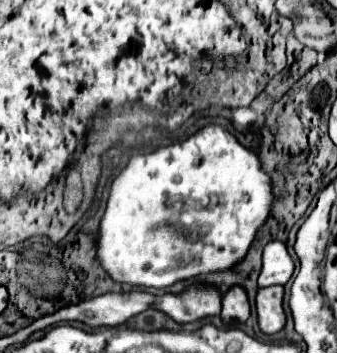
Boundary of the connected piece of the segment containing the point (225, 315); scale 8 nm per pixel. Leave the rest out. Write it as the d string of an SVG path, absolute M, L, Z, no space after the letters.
M231 287L227 291L227 295L223 297L223 311L221 311L221 321L225 325L231 323L245 323L251 315L251 307L249 307L249 299L245 289L241 287Z

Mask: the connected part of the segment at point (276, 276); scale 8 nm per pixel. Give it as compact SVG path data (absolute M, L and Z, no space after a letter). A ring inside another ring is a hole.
M271 241L265 245L263 251L263 269L259 275L259 287L271 287L271 285L285 285L293 275L293 259L287 253L285 243Z

